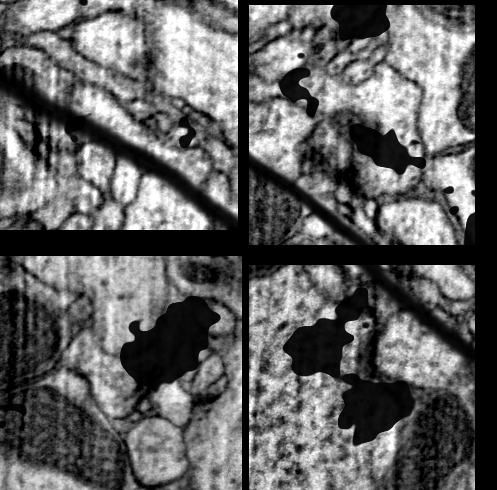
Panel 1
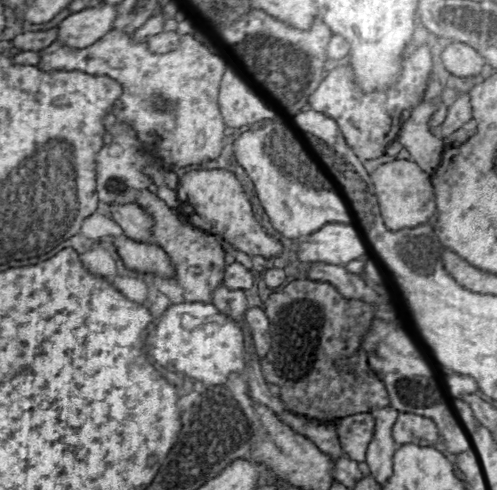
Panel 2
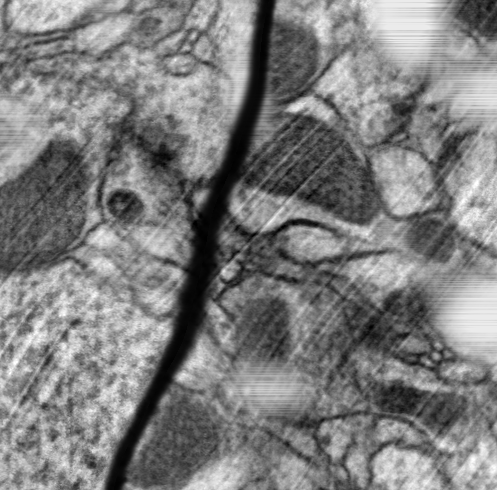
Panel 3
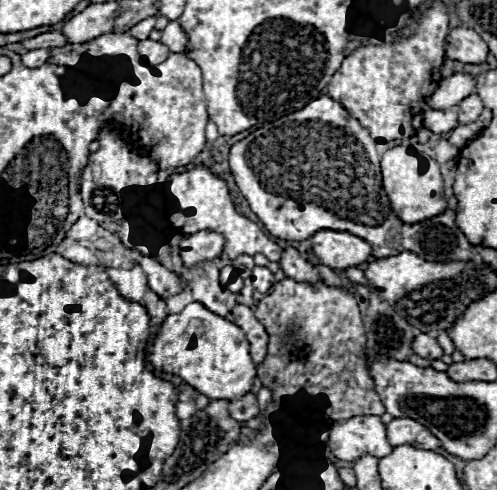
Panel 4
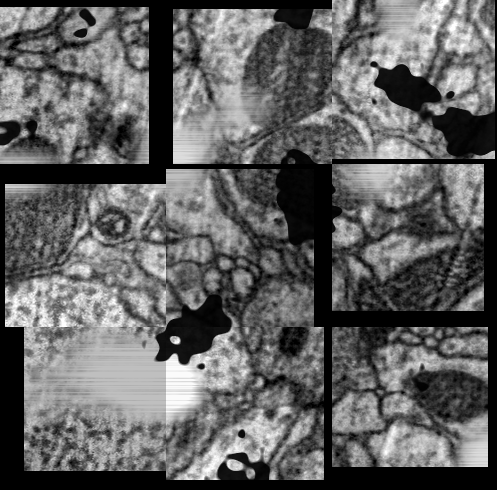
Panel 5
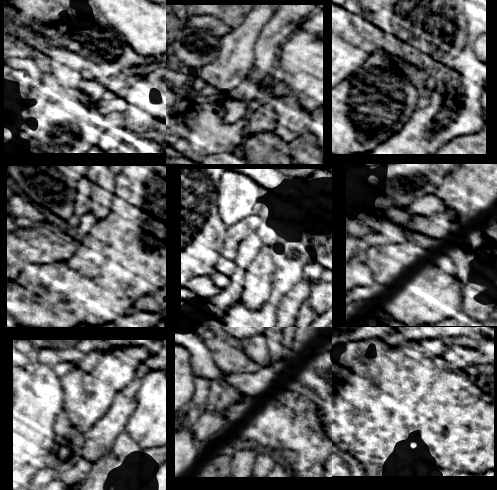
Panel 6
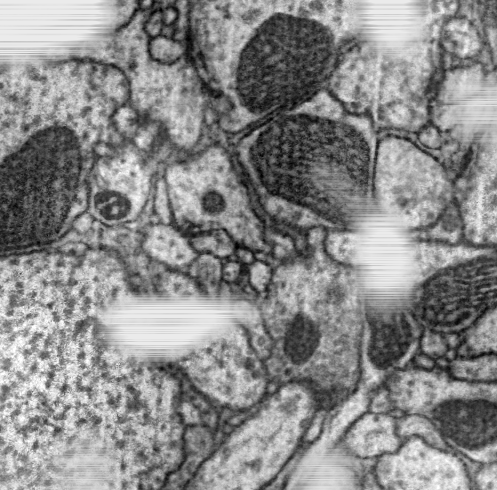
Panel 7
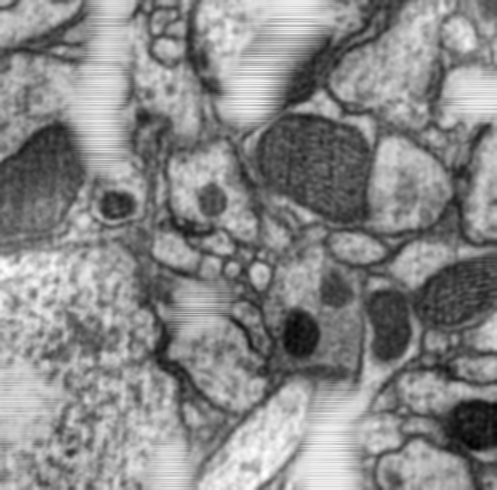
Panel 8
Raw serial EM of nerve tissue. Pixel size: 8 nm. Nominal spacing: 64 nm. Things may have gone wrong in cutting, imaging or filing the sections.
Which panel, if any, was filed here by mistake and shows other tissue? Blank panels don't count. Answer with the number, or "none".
6

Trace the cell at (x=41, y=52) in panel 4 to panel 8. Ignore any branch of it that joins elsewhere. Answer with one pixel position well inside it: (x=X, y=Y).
(x=72, y=53)

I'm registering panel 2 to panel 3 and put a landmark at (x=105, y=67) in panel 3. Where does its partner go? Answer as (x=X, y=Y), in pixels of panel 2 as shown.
(x=98, y=51)

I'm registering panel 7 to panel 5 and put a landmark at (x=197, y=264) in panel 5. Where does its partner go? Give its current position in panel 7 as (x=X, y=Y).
(x=215, y=258)

